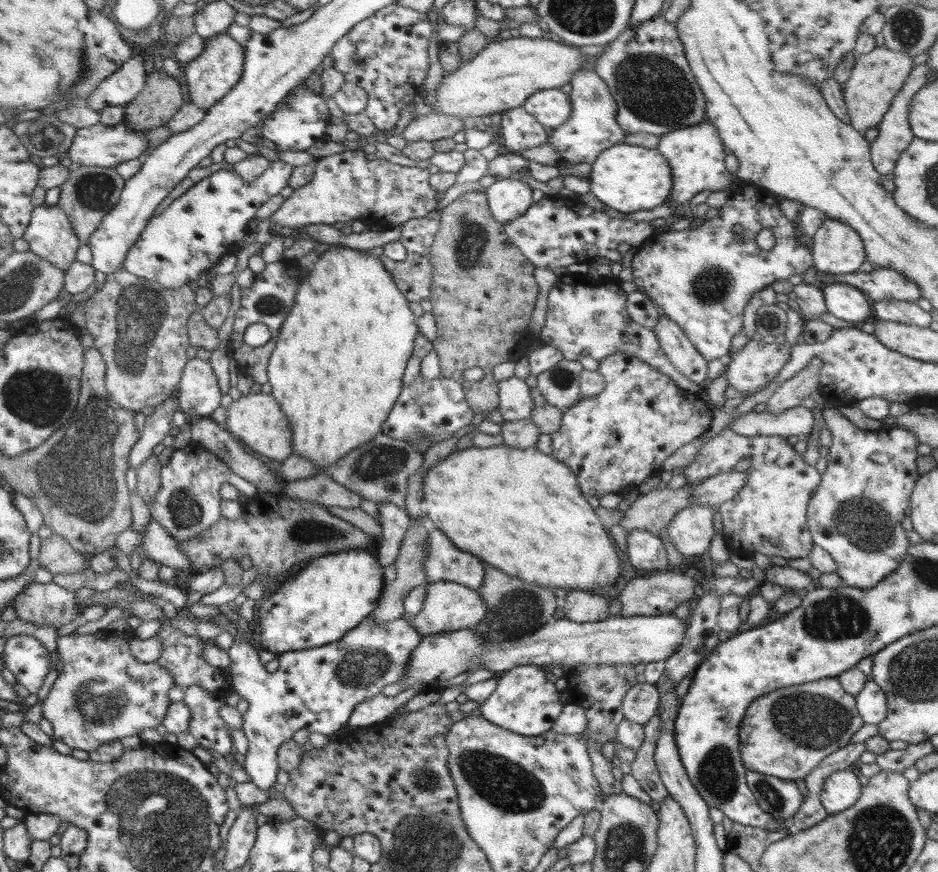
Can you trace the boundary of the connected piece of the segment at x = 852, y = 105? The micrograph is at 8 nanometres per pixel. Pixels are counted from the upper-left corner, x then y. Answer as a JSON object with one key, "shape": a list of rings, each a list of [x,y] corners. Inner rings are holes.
{"shape":[[[875,47],[869,54],[858,55],[850,77],[846,79],[843,88],[843,100],[846,106],[847,118],[851,125],[861,133],[868,128],[877,128],[888,111],[894,96],[904,86],[906,77],[914,67],[913,57],[886,49]]]}

